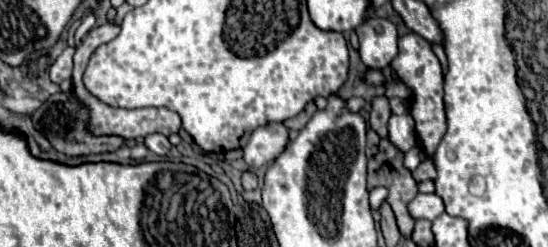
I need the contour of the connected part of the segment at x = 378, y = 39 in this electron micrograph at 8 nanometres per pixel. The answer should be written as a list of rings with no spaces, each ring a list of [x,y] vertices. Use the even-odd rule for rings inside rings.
[[[370,17],[358,29],[360,57],[370,69],[384,69],[398,55],[398,33],[394,23],[382,17]]]

